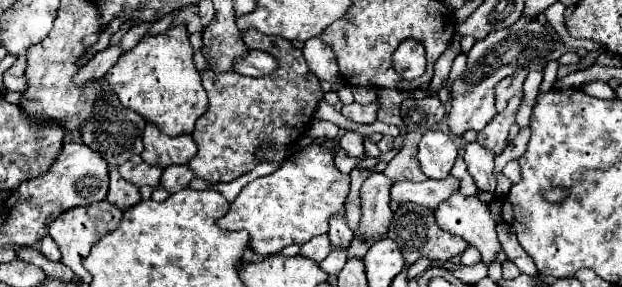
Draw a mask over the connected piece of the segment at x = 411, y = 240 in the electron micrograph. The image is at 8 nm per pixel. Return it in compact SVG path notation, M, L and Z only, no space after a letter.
M405 203L395 211L395 217L393 217L393 223L387 231L387 237L399 245L399 251L403 253L403 257L409 265L413 265L421 257L427 257L429 261L435 261L435 263L437 261L449 261L455 255L461 255L467 247L467 243L463 239L443 231L437 225L433 211L427 211L427 207L419 207L415 203Z

